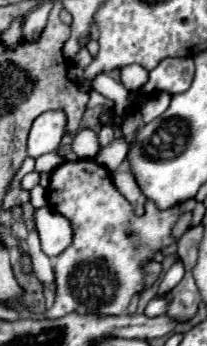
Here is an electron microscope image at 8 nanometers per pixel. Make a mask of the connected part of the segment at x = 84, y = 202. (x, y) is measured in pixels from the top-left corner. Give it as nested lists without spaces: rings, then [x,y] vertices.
[[[64,161],[52,171],[48,185],[50,207],[64,215],[72,225],[72,243],[58,255],[54,269],[64,271],[62,281],[56,281],[54,307],[46,311],[48,319],[64,317],[74,311],[74,301],[66,293],[80,293],[80,315],[122,315],[130,299],[146,289],[144,265],[154,261],[154,255],[176,243],[172,227],[182,215],[180,207],[158,209],[154,201],[146,201],[144,213],[136,215],[128,199],[114,187],[108,171],[92,161]]]

